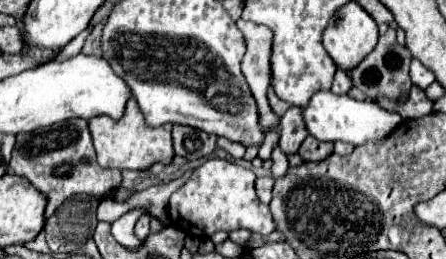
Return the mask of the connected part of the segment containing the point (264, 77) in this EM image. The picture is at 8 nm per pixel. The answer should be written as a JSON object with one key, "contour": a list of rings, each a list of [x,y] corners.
{"contour":[[[238,19],[238,29],[246,39],[246,53],[242,59],[242,73],[252,89],[252,95],[258,103],[262,125],[270,129],[278,123],[278,117],[270,111],[266,89],[270,87],[270,51],[272,51],[272,35],[264,25],[248,23]]]}

